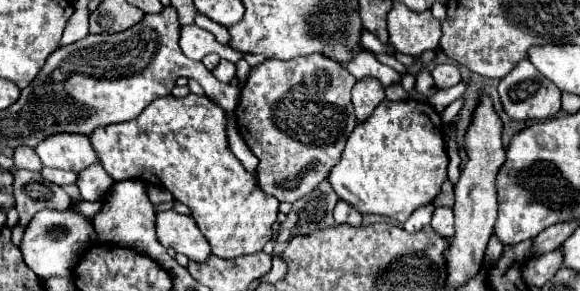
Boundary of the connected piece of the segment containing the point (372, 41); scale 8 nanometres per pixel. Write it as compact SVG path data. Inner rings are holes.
M363 30L361 34L360 45L365 49L371 50L375 54L385 53L392 55L395 53L395 50L391 45L384 45L383 43L380 43L376 35L367 30Z

